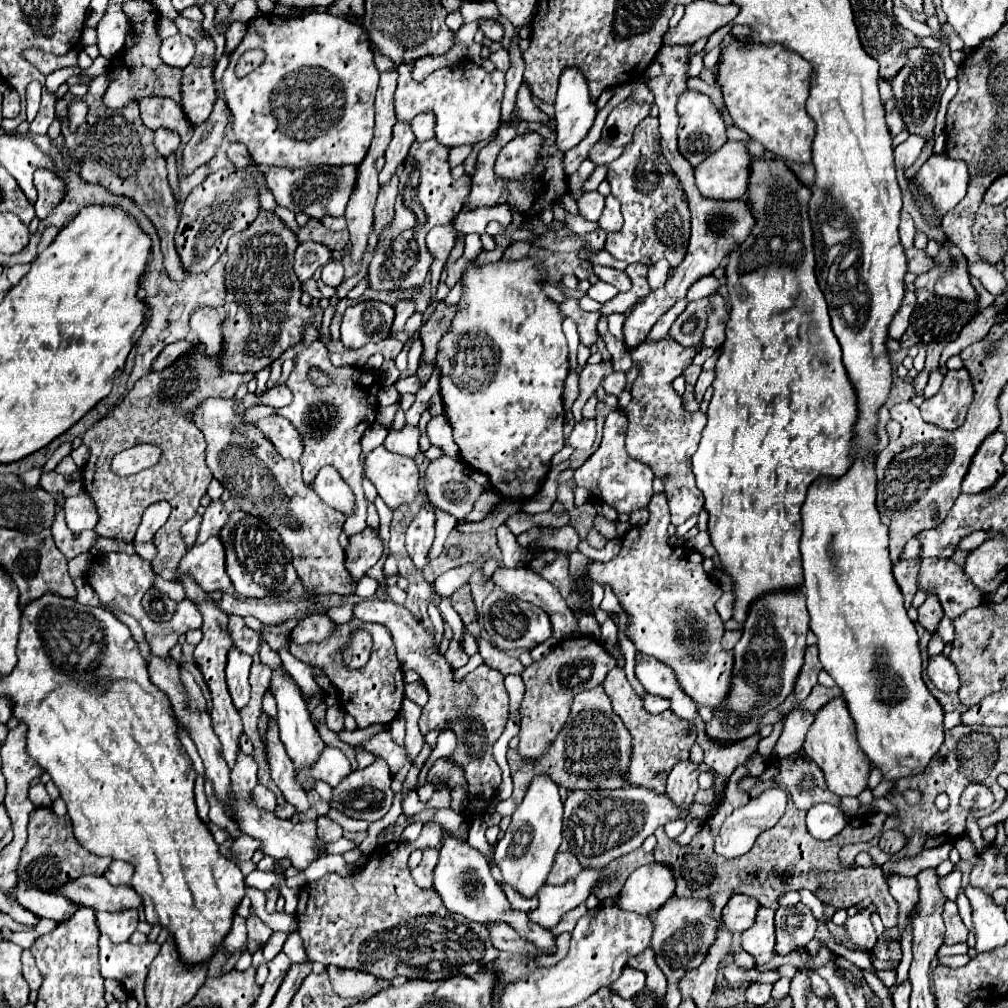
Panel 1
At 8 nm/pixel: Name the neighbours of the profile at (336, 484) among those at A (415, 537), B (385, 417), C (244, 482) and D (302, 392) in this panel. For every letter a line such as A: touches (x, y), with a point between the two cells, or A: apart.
A: apart
B: apart
C: touches (327, 503)
D: touches (343, 481)

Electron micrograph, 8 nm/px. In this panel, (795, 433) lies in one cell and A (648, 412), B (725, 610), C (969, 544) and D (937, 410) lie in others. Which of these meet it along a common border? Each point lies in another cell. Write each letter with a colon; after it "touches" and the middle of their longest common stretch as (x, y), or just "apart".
A: touches (691, 466)
B: touches (732, 605)
C: apart
D: apart

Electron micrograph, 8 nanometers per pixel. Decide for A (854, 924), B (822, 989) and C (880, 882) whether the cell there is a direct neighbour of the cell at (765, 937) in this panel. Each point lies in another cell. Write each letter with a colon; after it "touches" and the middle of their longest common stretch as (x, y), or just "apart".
A: apart
B: apart
C: touches (768, 907)

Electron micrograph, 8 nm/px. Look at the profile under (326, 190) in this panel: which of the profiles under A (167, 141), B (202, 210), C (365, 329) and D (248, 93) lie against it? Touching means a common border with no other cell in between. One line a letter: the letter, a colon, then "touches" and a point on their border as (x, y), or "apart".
A: apart
B: touches (264, 177)
C: apart
D: touches (310, 165)

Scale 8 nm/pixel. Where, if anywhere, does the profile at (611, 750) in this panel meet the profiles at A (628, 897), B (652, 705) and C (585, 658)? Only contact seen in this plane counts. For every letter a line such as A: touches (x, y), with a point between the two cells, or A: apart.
A: apart
B: apart
C: touches (560, 731)

